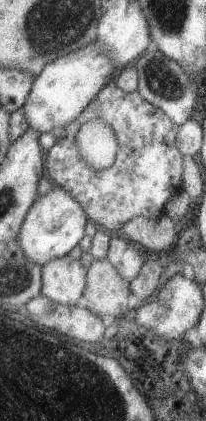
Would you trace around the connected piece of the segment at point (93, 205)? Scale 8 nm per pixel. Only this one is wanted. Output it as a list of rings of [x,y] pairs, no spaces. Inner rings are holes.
[[[111,80],[94,100],[74,119],[64,127],[64,138],[56,140],[53,147],[47,150],[47,178],[57,186],[64,187],[82,206],[88,219],[95,221],[98,228],[110,234],[119,234],[123,224],[143,216],[147,219],[159,219],[165,214],[165,204],[173,195],[182,191],[182,175],[184,172],[184,155],[179,151],[176,135],[179,126],[156,105],[146,102],[138,91],[126,92],[119,89],[115,80]],[[101,120],[109,124],[118,141],[115,163],[108,168],[93,169],[78,152],[77,132],[88,121]]]

